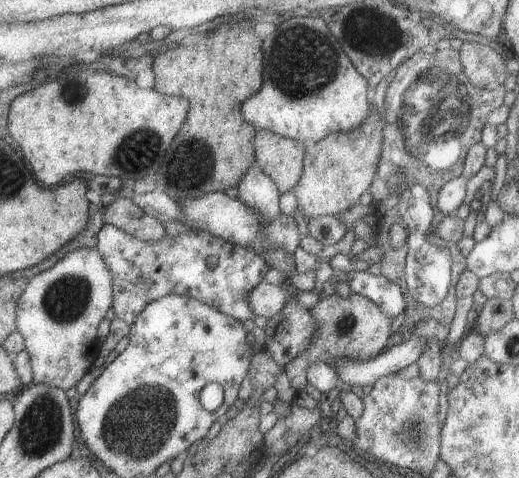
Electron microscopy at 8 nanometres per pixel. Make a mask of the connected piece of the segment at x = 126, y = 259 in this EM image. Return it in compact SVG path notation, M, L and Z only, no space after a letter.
M105 224L98 237L97 247L113 273L115 299L113 309L116 311L116 316L130 327L147 305L170 294L180 294L205 301L238 321L252 320L256 316L249 302L249 293L264 281L271 265L253 247L238 246L212 232L194 229L175 236L167 235L157 242L149 242L134 237L134 234L118 226Z

